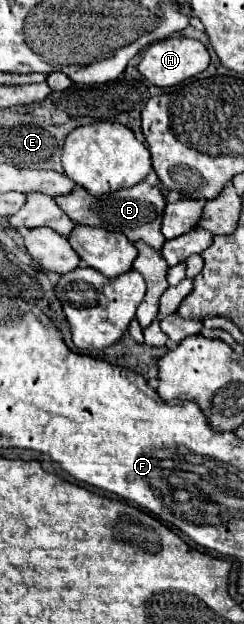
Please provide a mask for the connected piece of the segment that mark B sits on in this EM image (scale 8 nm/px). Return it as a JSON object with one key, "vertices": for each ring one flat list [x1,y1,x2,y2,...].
{"vertices":[[139,182,131,188,123,188,105,196,91,196,87,190,81,186,73,188,73,192,63,194,63,196,53,196,59,208,75,222,75,224,85,224,85,226,97,226,113,232,125,234,131,242,145,240,153,248,161,248,165,242,161,234,161,220,163,220,163,208,165,208,165,198,159,192,157,186,149,186,145,182]]}

